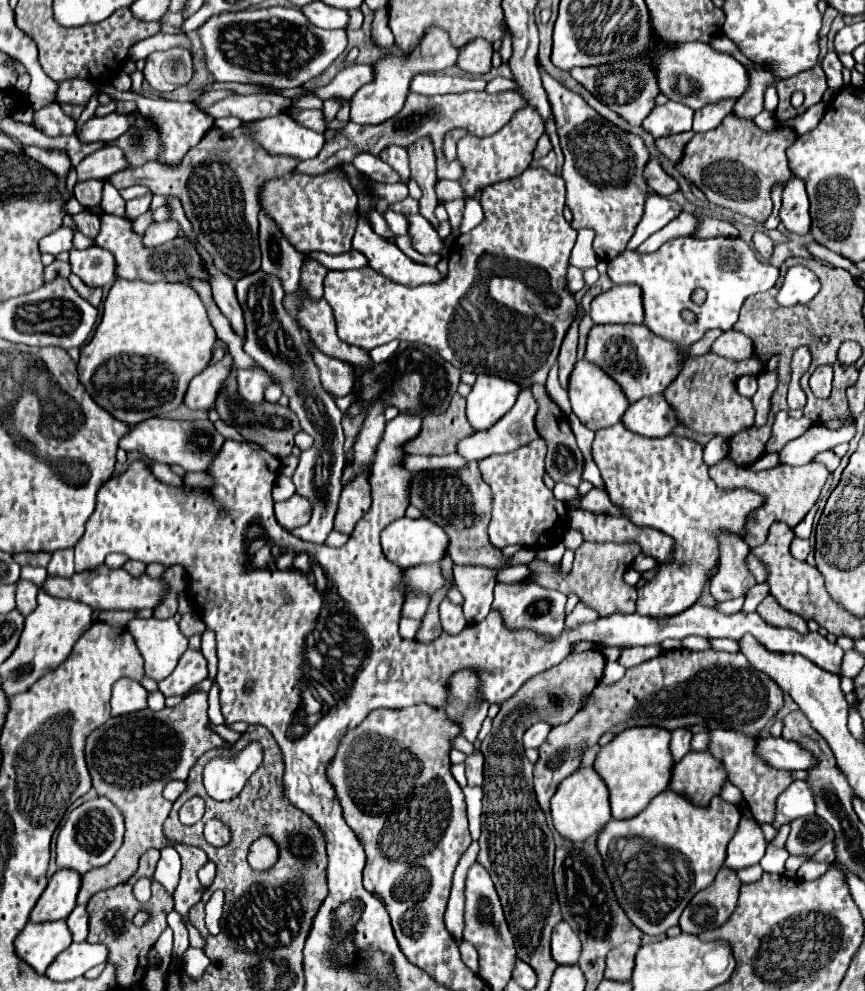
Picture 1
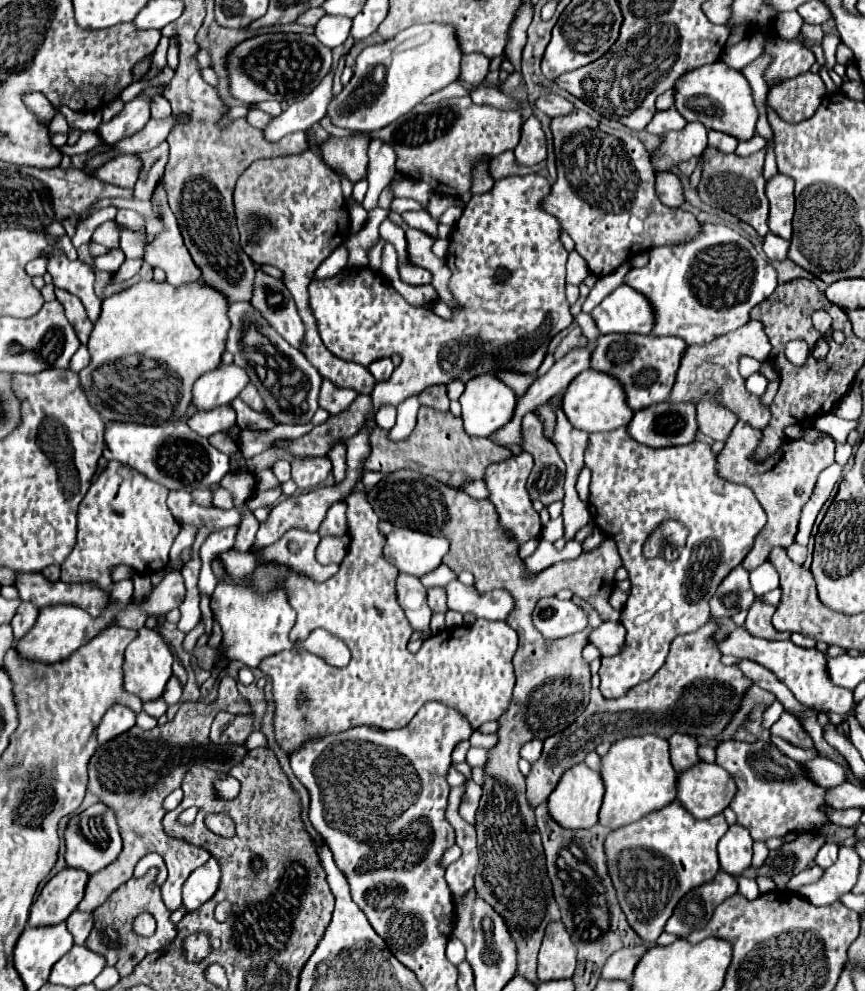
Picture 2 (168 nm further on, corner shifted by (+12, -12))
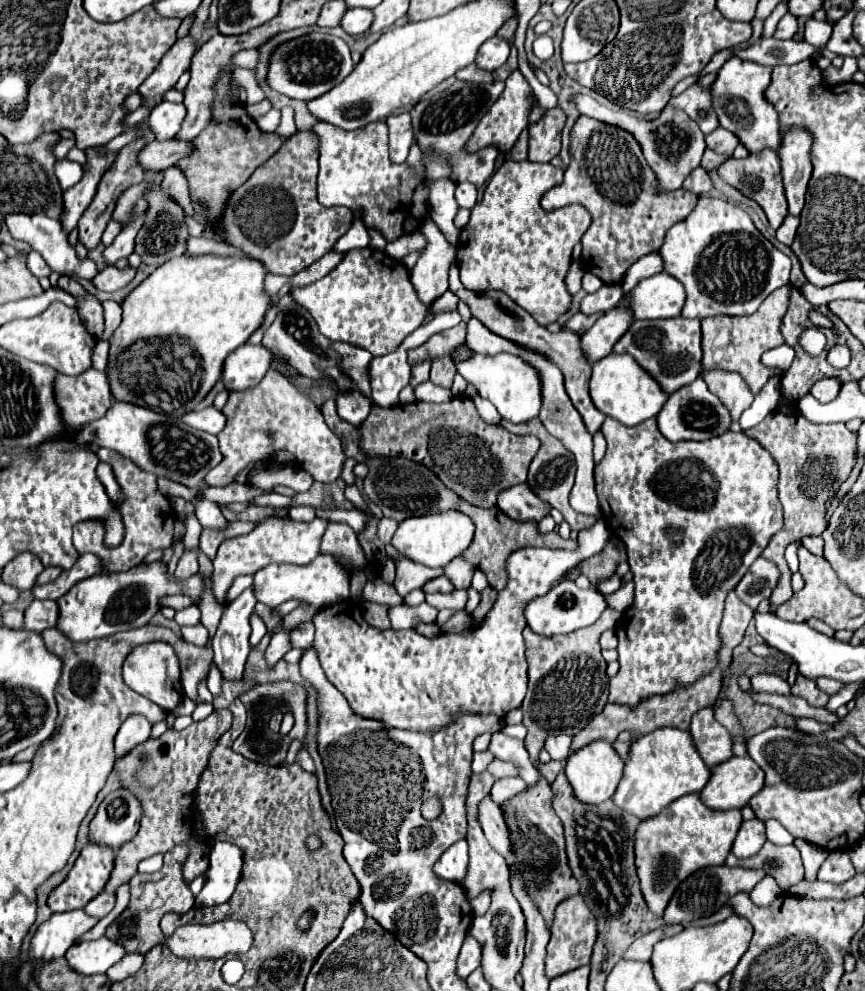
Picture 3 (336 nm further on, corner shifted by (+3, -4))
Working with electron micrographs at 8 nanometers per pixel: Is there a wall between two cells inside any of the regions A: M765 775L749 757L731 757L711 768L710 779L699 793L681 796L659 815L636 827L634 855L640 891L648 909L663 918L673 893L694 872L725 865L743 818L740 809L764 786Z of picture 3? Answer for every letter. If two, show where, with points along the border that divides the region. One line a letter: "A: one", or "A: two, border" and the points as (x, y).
A: two, border (699, 793), (699, 798), (712, 809), (739, 809)

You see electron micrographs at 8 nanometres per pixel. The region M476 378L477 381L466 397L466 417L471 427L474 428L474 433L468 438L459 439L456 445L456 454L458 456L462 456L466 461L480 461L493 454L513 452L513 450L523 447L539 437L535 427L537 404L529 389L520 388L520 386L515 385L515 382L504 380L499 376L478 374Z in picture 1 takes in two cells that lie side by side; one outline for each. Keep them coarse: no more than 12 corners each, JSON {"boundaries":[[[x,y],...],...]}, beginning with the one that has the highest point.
{"boundaries":[[[478,374],[466,397],[474,432],[511,411],[521,388]],[[521,388],[491,428],[459,439],[456,454],[480,461],[539,437],[537,404]]]}

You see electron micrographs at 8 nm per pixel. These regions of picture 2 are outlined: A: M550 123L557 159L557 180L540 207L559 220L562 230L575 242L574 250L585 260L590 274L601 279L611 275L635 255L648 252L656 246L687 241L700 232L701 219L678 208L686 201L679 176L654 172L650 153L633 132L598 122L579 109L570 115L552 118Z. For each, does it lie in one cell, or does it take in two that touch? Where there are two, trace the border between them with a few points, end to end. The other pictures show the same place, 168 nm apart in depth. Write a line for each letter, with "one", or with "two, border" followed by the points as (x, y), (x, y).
A: two, border (656, 173), (655, 191), (657, 197), (663, 203), (671, 207), (677, 207)

